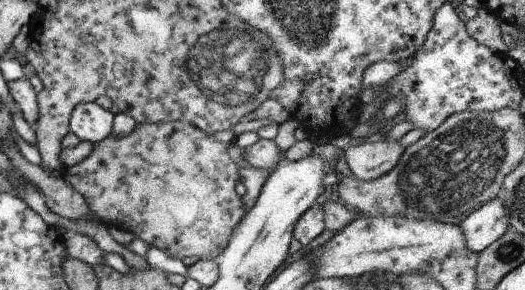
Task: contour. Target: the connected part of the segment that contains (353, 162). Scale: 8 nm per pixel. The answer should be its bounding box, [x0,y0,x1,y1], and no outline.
[343,139,403,181]

